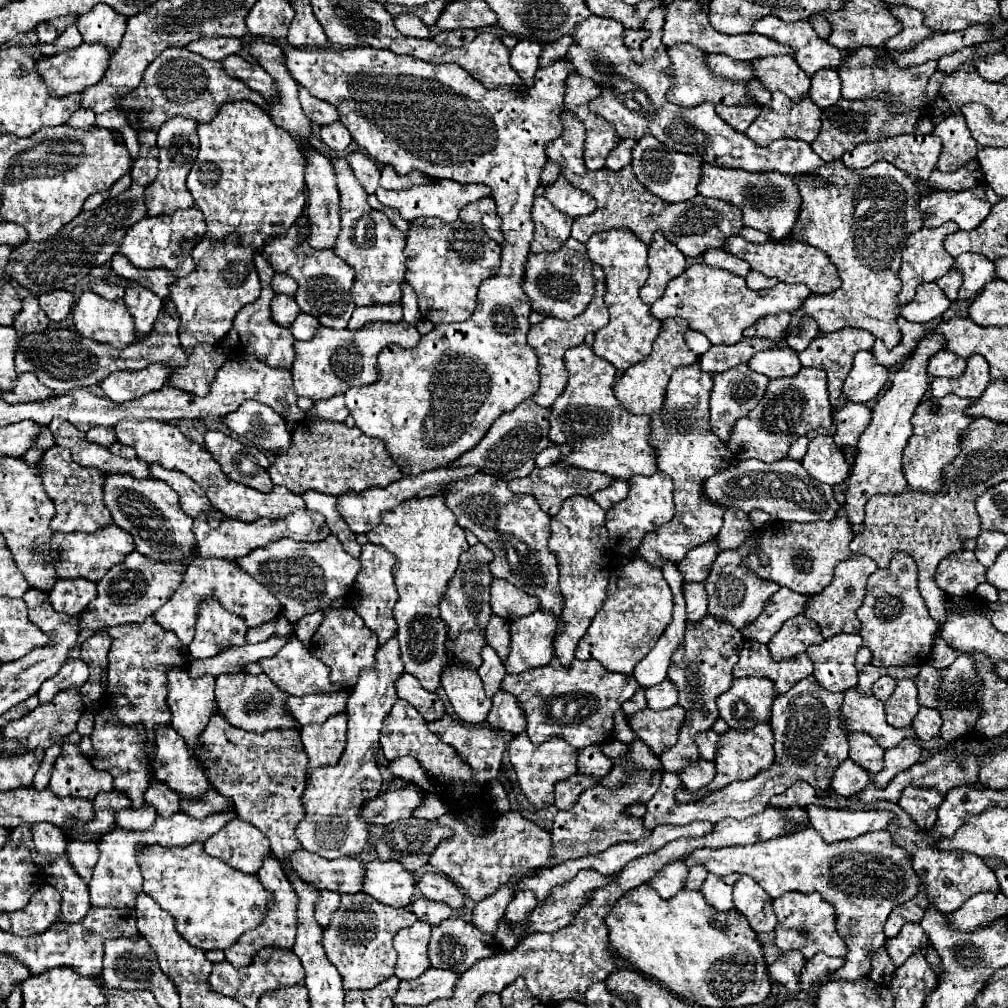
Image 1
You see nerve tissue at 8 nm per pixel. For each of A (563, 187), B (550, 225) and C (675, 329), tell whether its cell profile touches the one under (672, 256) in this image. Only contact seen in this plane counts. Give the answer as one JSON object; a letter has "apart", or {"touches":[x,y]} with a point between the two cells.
{"A":"apart","B":"apart","C":"apart"}

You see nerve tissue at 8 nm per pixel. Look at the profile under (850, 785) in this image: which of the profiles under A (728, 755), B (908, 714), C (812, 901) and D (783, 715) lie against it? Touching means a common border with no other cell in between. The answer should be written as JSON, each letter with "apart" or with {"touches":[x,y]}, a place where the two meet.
{"A":"apart","B":"apart","C":"apart","D":{"touches":[834,772]}}

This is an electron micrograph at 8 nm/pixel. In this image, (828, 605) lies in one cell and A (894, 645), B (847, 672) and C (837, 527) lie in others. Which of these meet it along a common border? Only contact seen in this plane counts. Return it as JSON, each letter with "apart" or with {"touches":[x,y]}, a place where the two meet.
{"A":{"touches":[862,600]},"B":{"touches":[841,633]},"C":{"touches":[832,578]}}

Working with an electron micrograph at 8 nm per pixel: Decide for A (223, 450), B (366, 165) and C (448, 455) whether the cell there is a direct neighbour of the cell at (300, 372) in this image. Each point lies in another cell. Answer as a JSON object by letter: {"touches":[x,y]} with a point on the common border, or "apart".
{"A":"apart","B":"apart","C":{"touches":[378,363]}}

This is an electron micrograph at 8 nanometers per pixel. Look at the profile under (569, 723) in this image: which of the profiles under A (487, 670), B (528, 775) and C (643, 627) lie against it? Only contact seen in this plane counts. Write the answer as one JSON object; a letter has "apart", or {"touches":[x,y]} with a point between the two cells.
{"A":{"touches":[501,682]},"B":{"touches":[551,738]},"C":{"touches":[603,665]}}

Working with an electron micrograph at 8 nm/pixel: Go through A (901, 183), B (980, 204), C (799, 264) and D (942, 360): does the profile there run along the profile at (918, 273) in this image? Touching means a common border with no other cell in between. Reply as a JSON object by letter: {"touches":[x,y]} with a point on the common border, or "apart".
{"A":{"touches":[901,263]},"B":{"touches":[942,224]},"C":"apart","D":"apart"}

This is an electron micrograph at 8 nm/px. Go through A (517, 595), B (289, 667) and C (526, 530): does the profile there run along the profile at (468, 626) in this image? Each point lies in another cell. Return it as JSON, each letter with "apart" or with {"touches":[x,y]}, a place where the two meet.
{"A":{"touches":[489,596]},"B":"apart","C":{"touches":[492,557]}}

